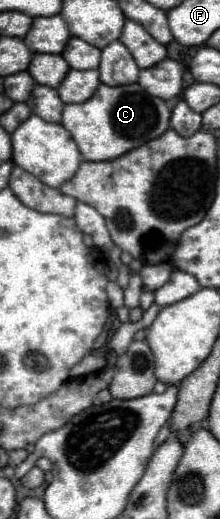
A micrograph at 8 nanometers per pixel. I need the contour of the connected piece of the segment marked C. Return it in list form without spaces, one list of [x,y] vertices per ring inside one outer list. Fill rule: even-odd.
[[[138,83],[120,85],[120,87],[100,85],[98,91],[94,93],[94,97],[90,97],[88,101],[64,105],[62,125],[70,131],[70,135],[74,137],[74,141],[76,141],[76,145],[86,161],[112,161],[112,159],[118,159],[136,147],[160,137],[170,127],[170,109],[168,109],[164,99],[148,95],[142,89],[142,85],[138,85]]]

